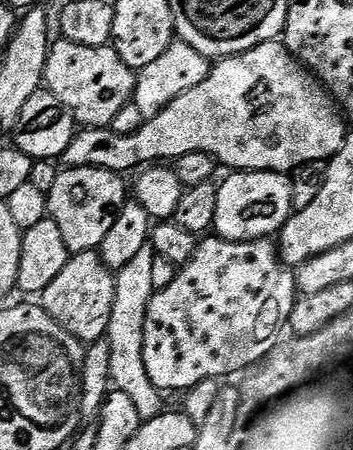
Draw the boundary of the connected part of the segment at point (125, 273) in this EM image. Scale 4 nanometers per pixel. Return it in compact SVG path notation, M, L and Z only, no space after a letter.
M147 243L125 267L118 269L115 301L106 332L106 340L111 346L110 381L118 391L125 392L131 398L142 421L157 417L165 408L164 395L147 376L143 363L143 327L146 326L147 306L156 292L152 279L155 256L152 243Z

